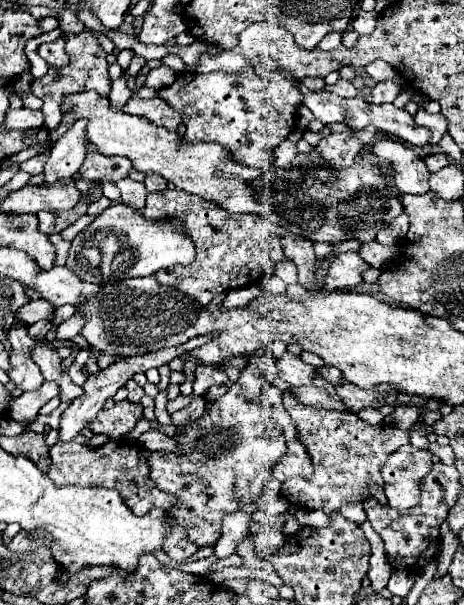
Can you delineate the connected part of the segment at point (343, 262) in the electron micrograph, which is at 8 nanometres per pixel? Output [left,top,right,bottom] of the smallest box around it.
[324,252,368,290]

